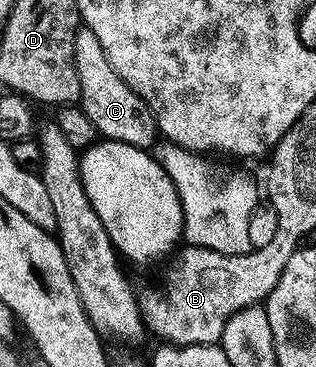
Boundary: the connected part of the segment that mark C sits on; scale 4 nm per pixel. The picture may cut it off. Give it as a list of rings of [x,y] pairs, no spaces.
[[[86,27],[75,32],[73,39],[73,59],[77,67],[77,83],[79,84],[78,104],[83,113],[89,115],[96,134],[109,141],[129,143],[138,149],[150,150],[157,141],[155,117],[151,108],[113,71],[113,63],[109,63],[109,55],[101,47],[97,35]]]

